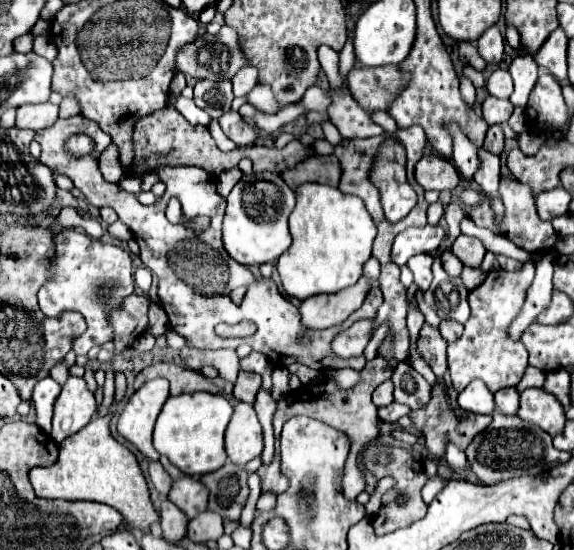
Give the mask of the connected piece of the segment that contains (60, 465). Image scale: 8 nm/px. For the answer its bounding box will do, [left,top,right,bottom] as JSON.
[29,417,159,531]

